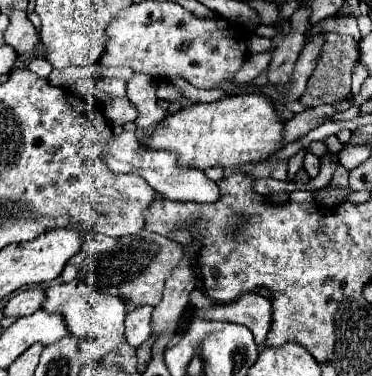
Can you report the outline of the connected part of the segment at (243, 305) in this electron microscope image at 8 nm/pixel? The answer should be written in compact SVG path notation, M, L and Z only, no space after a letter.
M244 293L232 303L216 303L206 309L194 309L194 315L208 321L228 321L244 325L254 333L254 341L262 347L272 323L272 303L258 293Z

